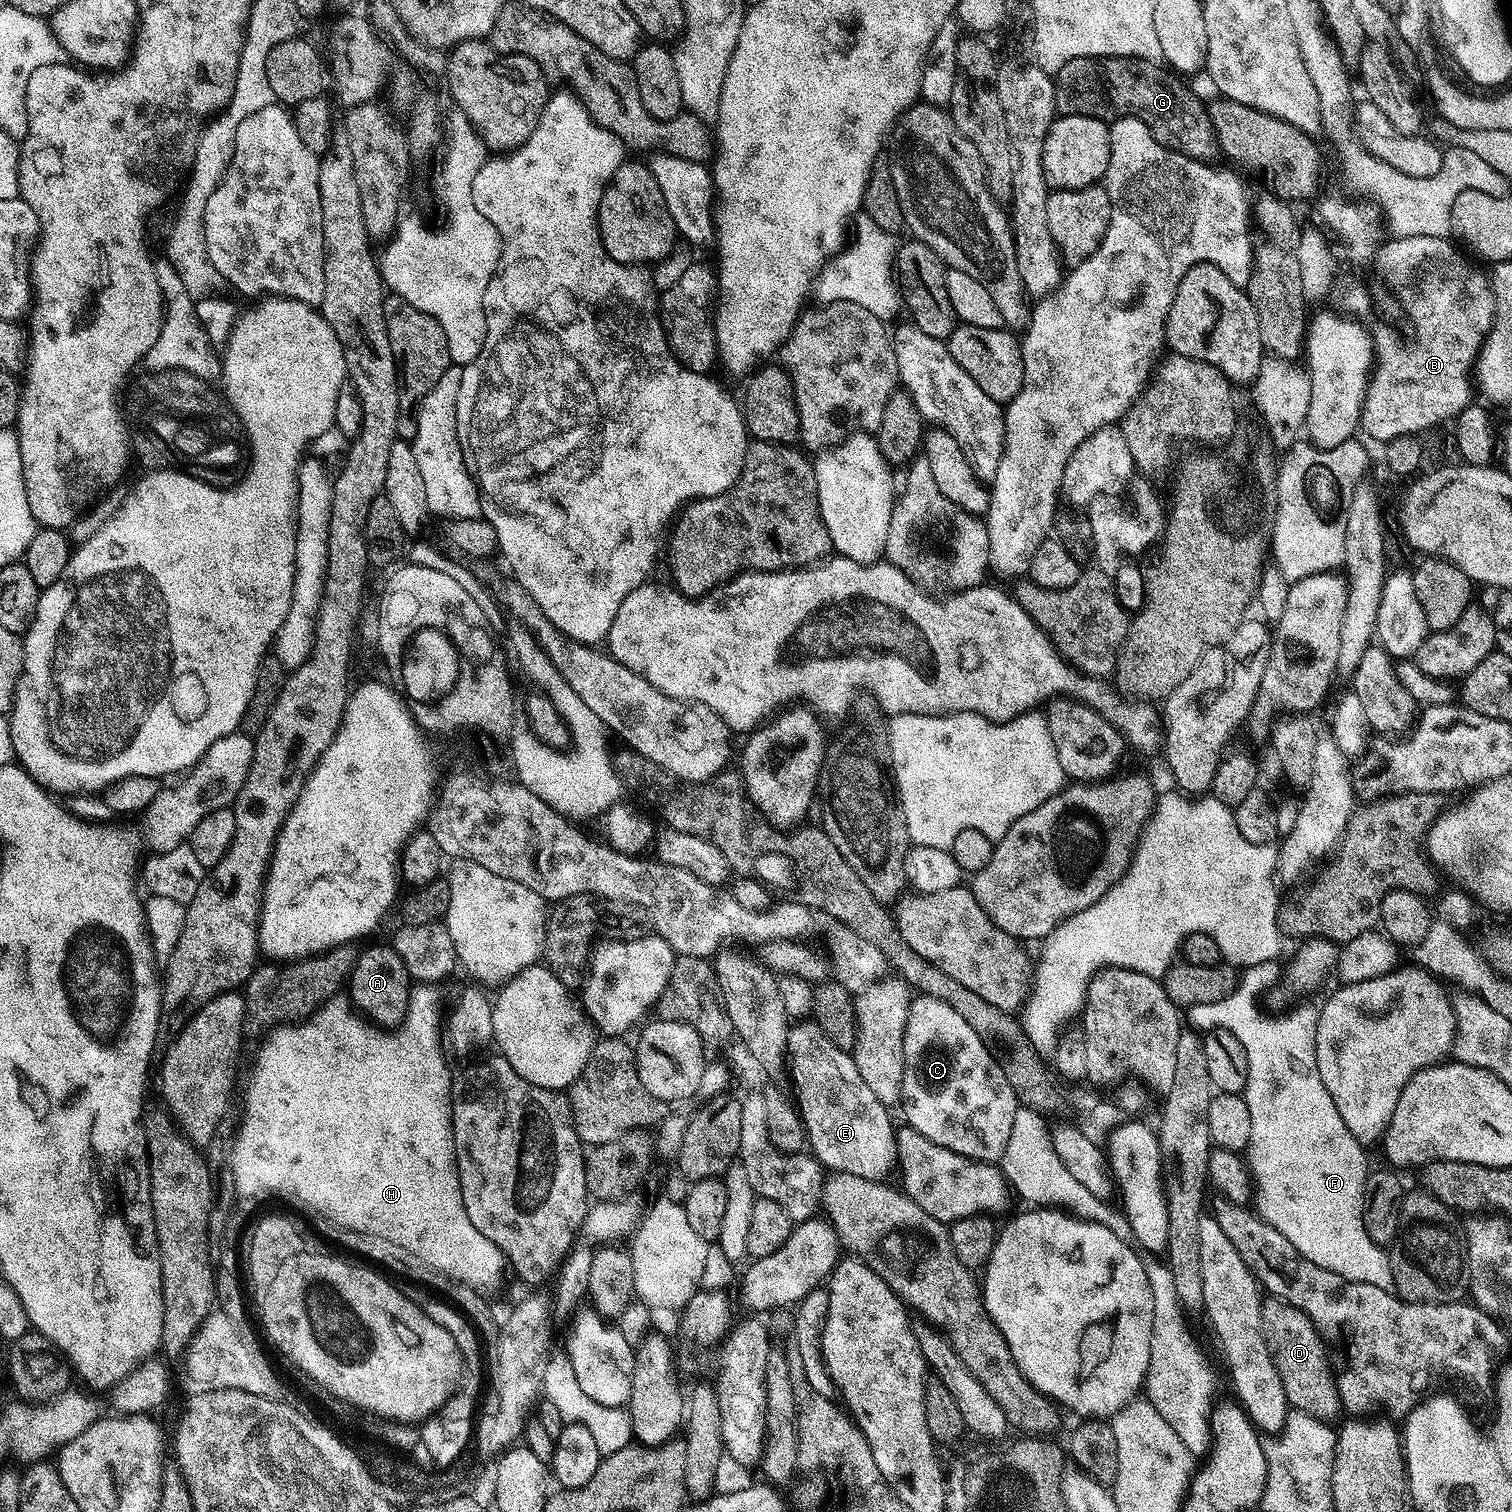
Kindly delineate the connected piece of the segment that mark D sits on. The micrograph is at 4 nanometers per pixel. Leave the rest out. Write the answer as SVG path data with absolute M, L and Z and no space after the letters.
M1275 1298L1265 1299L1260 1306L1260 1318L1261 1330L1264 1332L1265 1344L1268 1347L1269 1354L1272 1356L1273 1364L1277 1368L1278 1377L1280 1377L1281 1379L1282 1388L1285 1391L1285 1398L1287 1400L1287 1403L1291 1405L1291 1407L1297 1412L1305 1412L1306 1414L1310 1414L1314 1418L1318 1418L1319 1420L1325 1422L1335 1421L1335 1416L1338 1414L1341 1415L1342 1405L1340 1402L1340 1390L1338 1387L1338 1380L1337 1377L1334 1375L1334 1372L1332 1376L1332 1364L1330 1361L1328 1361L1327 1350L1324 1349L1324 1343L1326 1343L1325 1337L1321 1335L1316 1325L1312 1323L1312 1320L1306 1313L1304 1313L1302 1310L1298 1310L1294 1306L1290 1306L1288 1303L1286 1303L1285 1300L1278 1300Z

